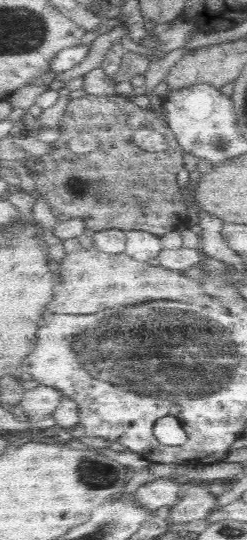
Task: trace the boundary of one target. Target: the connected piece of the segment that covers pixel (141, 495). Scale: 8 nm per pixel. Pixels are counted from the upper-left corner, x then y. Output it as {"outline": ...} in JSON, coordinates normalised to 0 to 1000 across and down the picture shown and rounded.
{"outline":[[[672,883],[615,889],[583,900],[567,900],[543,911],[543,926],[559,935],[575,935],[615,944],[640,944],[648,937],[700,937],[713,926],[725,926],[745,911],[737,907],[737,894],[721,893],[713,885]]]}

